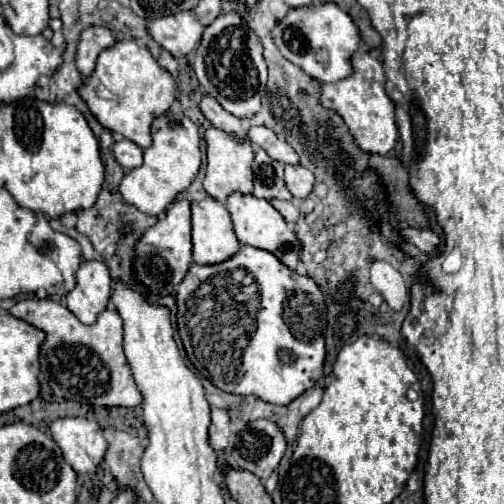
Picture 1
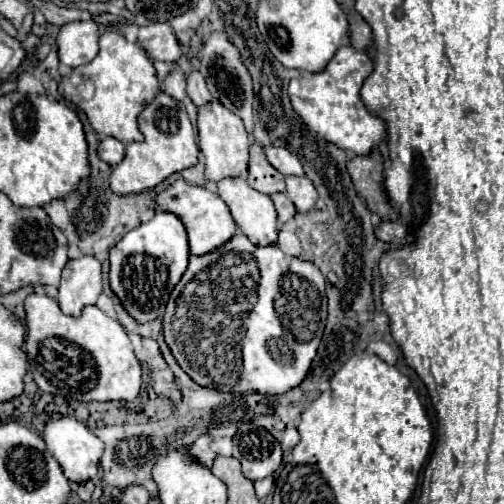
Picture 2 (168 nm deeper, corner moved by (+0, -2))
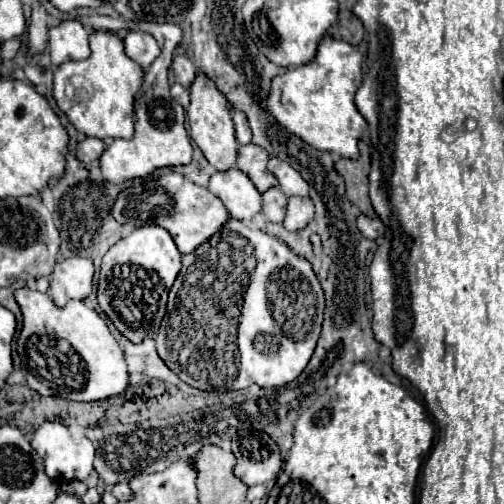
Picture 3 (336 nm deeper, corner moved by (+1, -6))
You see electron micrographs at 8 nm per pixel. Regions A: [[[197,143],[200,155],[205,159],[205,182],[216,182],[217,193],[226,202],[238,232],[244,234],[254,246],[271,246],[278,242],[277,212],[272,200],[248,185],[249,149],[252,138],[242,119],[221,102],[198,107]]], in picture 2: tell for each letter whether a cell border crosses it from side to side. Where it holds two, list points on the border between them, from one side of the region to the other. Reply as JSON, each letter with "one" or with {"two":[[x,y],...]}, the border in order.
{"A":{"two":[[246,179],[241,176],[224,177],[217,183]]}}

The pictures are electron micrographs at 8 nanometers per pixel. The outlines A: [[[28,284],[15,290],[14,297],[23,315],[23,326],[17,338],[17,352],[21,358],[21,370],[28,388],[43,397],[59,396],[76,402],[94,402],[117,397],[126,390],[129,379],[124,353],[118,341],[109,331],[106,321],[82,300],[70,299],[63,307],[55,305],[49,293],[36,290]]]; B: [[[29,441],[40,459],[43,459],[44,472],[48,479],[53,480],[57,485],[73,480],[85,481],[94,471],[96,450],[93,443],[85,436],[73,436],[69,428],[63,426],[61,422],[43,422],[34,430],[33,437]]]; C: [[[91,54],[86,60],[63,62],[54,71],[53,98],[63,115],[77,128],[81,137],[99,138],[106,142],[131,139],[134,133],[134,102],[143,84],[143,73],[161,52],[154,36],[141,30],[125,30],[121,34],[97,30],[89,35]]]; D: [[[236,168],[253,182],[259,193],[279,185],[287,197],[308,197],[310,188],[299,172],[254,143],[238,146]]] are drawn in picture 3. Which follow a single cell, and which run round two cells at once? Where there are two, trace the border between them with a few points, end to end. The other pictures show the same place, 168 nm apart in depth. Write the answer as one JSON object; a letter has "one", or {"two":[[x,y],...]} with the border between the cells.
{"A":"one","B":"one","C":{"two":[[122,36],[123,50],[143,70]]},"D":{"two":[[271,156],[267,160],[267,169],[278,184]]}}

